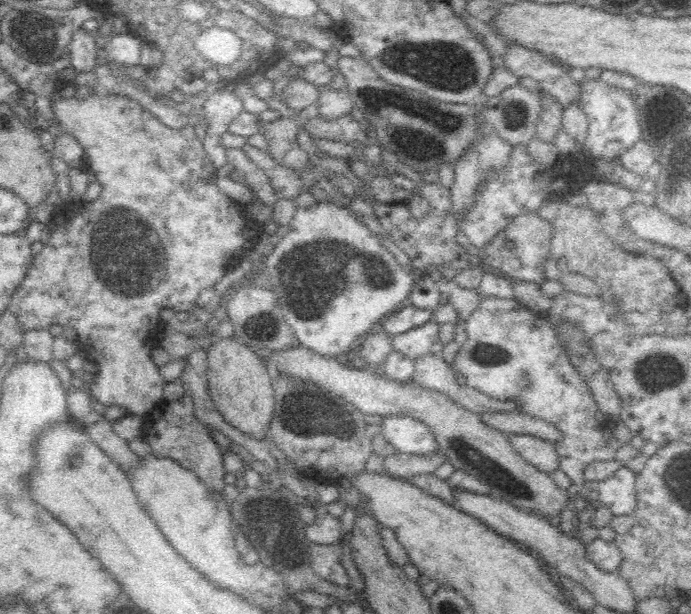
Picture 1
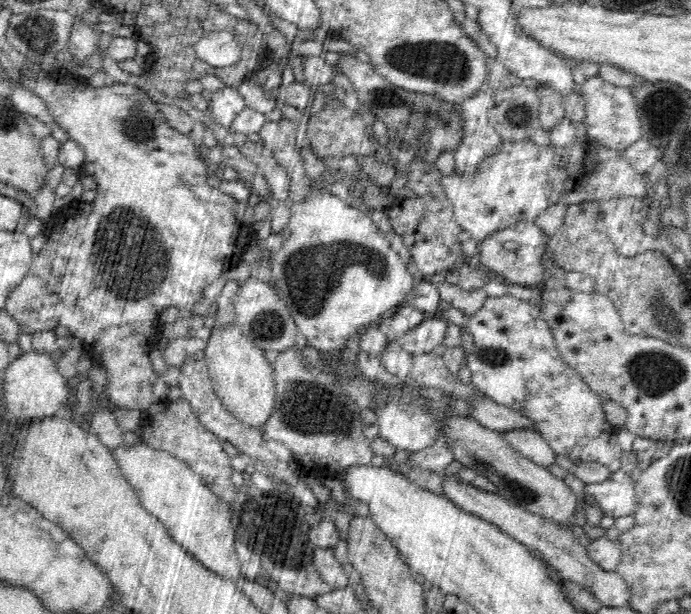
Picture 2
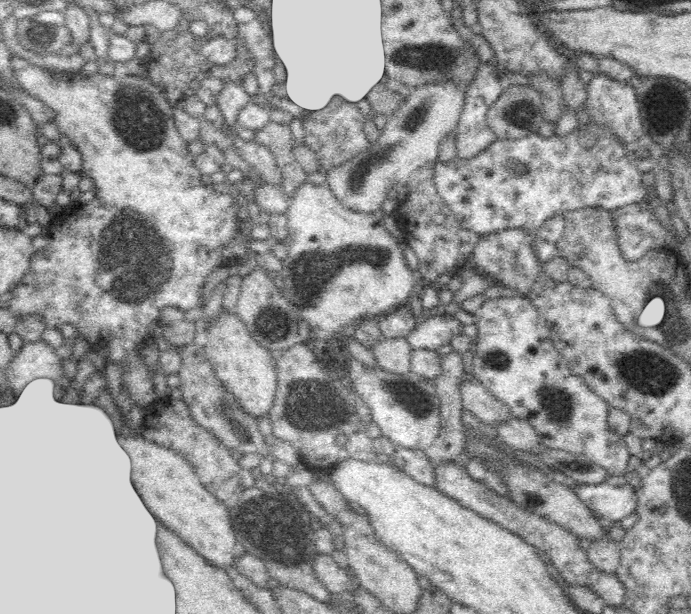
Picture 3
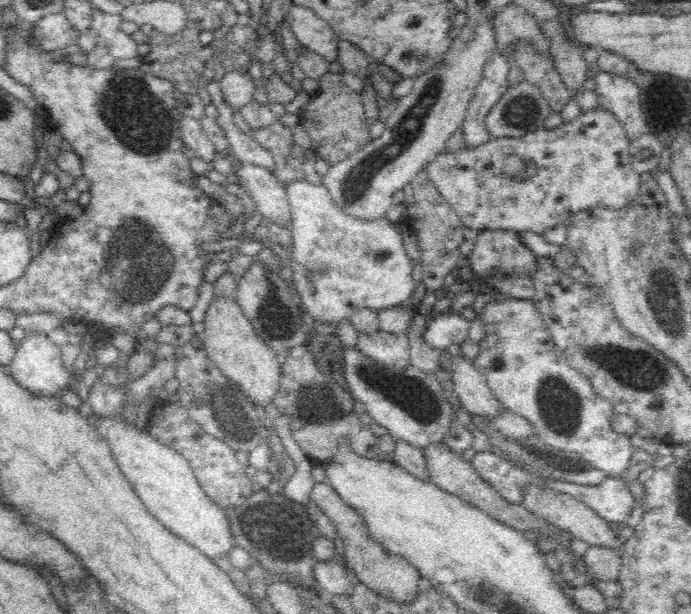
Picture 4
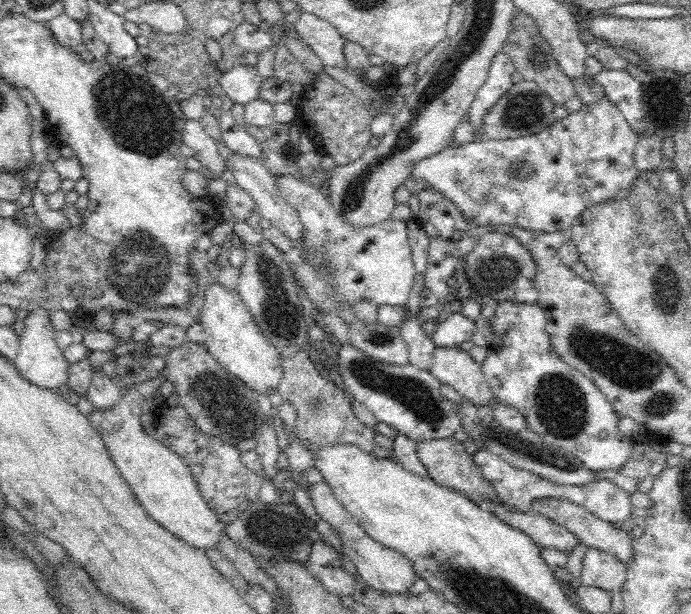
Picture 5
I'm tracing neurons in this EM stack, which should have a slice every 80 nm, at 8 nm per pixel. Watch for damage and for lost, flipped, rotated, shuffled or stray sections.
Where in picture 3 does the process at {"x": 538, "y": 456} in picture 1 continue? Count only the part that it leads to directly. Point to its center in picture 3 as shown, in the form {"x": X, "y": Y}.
{"x": 517, "y": 433}

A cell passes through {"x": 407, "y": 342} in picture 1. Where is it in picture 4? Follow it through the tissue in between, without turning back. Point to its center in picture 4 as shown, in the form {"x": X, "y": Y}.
{"x": 443, "y": 330}

